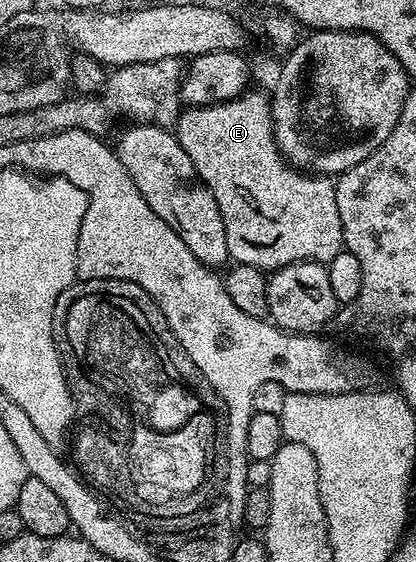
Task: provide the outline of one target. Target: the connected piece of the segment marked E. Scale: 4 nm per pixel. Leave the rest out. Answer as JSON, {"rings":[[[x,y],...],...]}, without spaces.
{"rings":[[[245,91],[240,96],[229,101],[223,101],[217,105],[193,105],[185,108],[174,126],[175,137],[180,141],[181,147],[185,149],[186,155],[193,161],[197,174],[204,181],[205,187],[213,193],[218,210],[221,211],[222,221],[225,224],[228,256],[235,264],[252,265],[256,269],[275,271],[287,265],[298,263],[299,261],[309,260],[326,263],[330,259],[334,259],[334,255],[338,255],[344,249],[342,219],[338,215],[338,199],[336,198],[336,186],[333,178],[328,175],[313,175],[289,164],[286,158],[280,153],[280,148],[274,135],[274,127],[272,126],[272,103],[269,94],[267,92],[252,92]]]}

